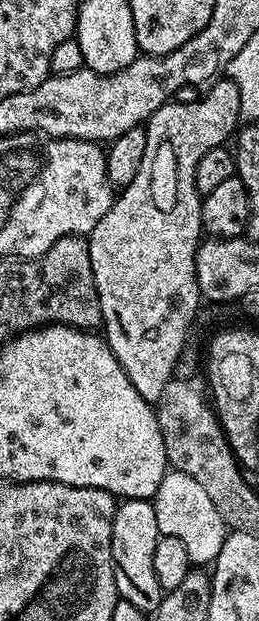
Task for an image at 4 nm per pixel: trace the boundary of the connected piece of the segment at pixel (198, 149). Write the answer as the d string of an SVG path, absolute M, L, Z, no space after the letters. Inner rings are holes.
M220 77L208 89L209 91L205 93L204 99L196 99L193 103L173 101L162 105L149 117L144 127L144 132L146 133L146 153L142 157L142 165L138 165L138 173L134 173L134 181L130 181L130 185L123 188L113 198L112 207L106 213L106 217L102 217L102 221L98 221L98 225L94 225L92 234L87 236L88 248L90 249L90 265L94 269L94 285L98 289L98 301L100 302L102 317L104 318L102 334L107 339L114 357L118 357L118 361L122 365L126 377L130 377L130 385L134 385L134 389L138 389L140 396L147 403L153 405L159 404L160 398L164 396L166 385L173 378L175 362L178 361L179 353L182 352L184 343L190 339L188 330L194 327L196 313L202 304L200 282L196 276L196 251L202 242L202 217L200 216L202 196L200 190L196 188L198 161L202 157L206 157L206 153L210 153L210 149L225 146L237 134L238 124L241 122L239 91L235 82L229 77Z

